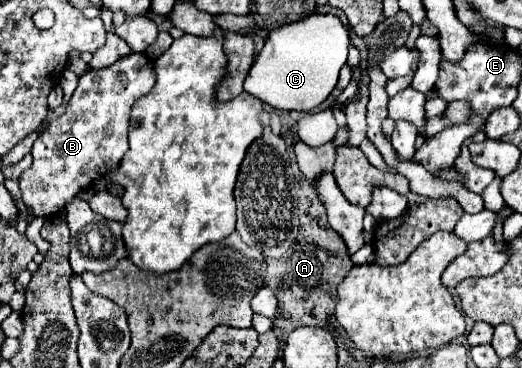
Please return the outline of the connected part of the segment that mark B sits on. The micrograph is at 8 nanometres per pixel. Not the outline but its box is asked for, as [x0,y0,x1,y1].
[20,52,155,218]

